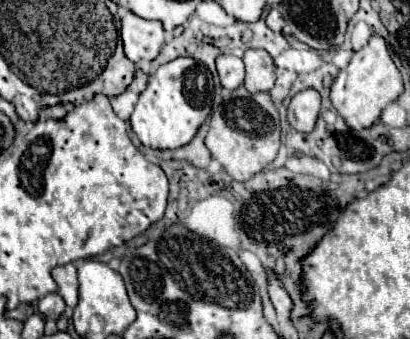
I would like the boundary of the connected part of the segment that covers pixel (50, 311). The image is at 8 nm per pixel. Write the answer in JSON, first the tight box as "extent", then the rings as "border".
{"extent":[38,293,66,321],"border":[[[50,293],[50,295],[46,295],[44,299],[38,301],[38,309],[44,317],[58,321],[66,313],[66,303],[58,293]]]}

